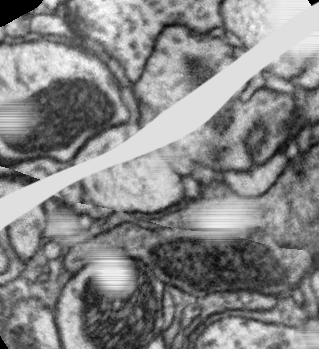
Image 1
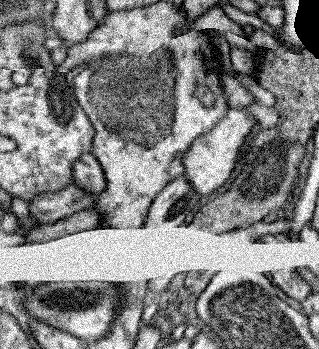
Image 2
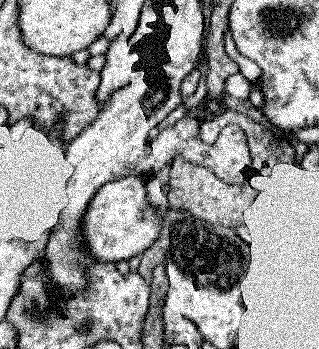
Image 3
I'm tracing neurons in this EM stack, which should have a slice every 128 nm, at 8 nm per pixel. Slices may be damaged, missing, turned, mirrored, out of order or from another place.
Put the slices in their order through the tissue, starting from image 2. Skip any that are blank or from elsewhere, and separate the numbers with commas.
2, 1, 3

